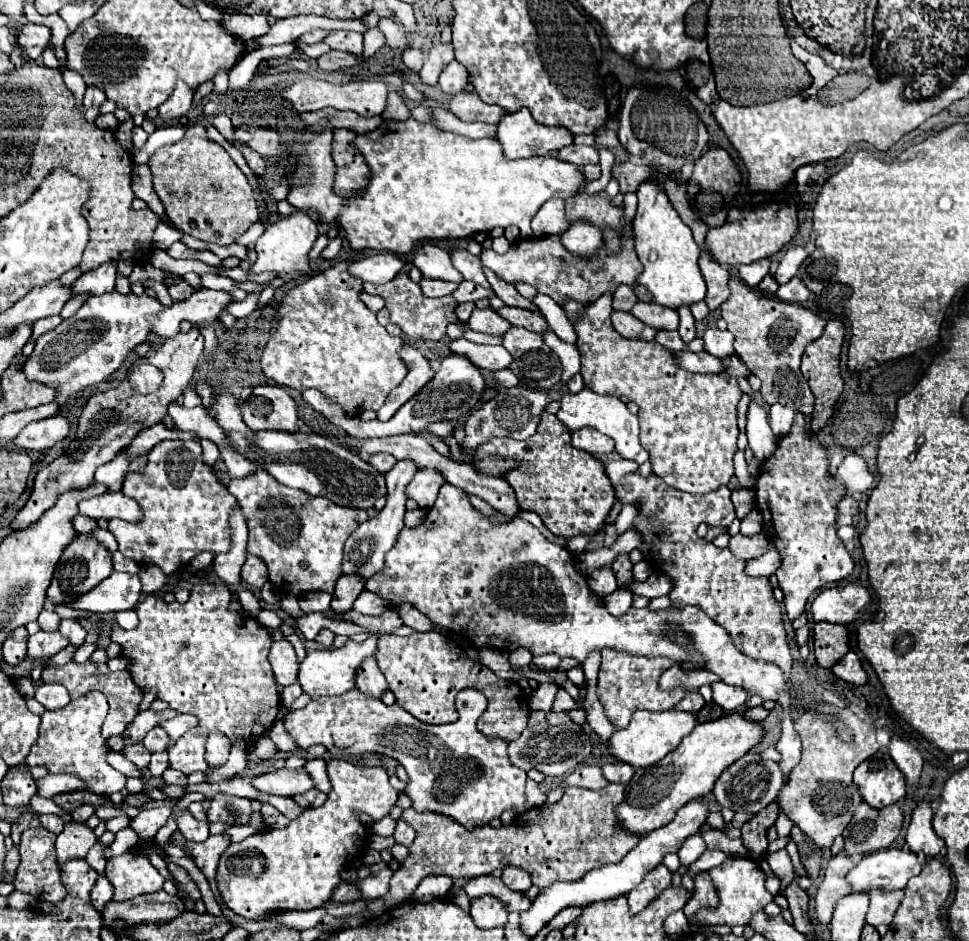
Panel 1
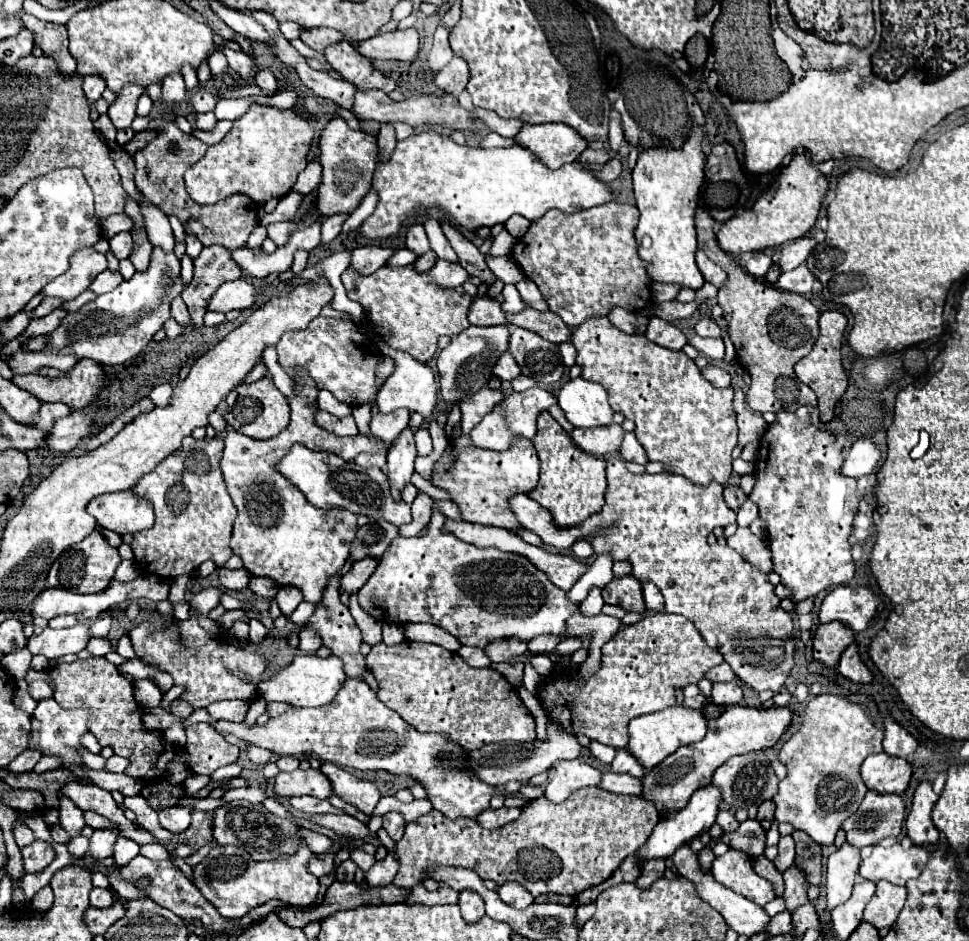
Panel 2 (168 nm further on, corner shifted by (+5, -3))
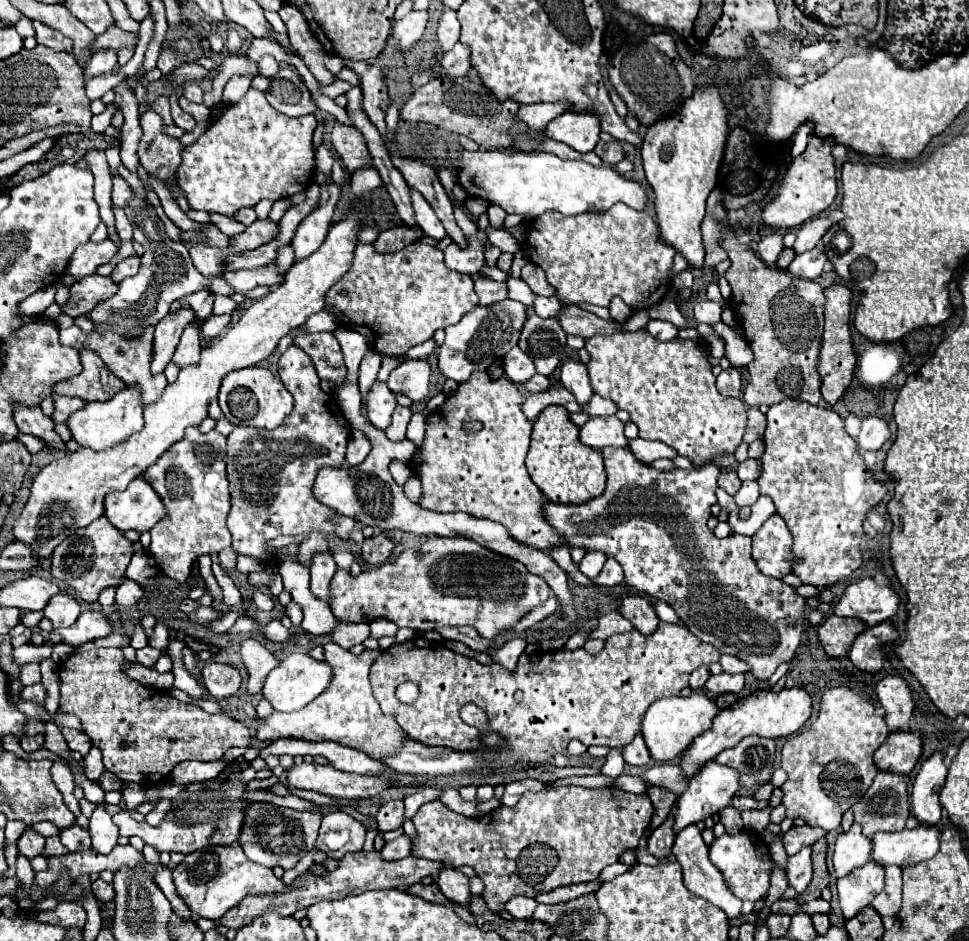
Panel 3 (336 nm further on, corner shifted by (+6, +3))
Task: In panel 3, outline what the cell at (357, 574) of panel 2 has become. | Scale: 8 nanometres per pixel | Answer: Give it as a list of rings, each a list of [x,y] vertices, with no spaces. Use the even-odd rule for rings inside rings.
[[[374,533],[364,541],[362,559],[366,565],[382,565],[394,551],[394,541],[388,539],[384,533]]]

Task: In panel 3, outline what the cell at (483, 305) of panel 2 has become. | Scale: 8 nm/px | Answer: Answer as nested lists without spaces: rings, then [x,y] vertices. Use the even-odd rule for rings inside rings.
[[[478,277],[476,279],[476,293],[480,297],[480,305],[492,305],[492,303],[508,297],[508,287],[506,287],[506,281],[494,281],[490,277]]]

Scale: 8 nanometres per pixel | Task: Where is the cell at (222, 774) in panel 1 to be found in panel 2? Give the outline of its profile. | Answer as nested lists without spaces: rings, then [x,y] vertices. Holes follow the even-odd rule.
[[[262,697],[256,699],[251,704],[245,716],[244,723],[247,725],[254,725],[256,723],[257,718],[265,713],[266,704],[266,701]]]

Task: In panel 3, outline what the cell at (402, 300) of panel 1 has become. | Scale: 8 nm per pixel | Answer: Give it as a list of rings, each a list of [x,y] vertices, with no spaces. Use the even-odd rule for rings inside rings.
[[[360,243],[350,271],[328,289],[324,311],[334,315],[340,325],[362,333],[368,339],[366,343],[370,349],[382,355],[406,355],[410,347],[432,339],[436,329],[446,329],[448,325],[458,323],[460,317],[476,305],[478,295],[474,291],[472,277],[448,269],[440,249],[426,243],[412,243],[396,253],[376,253],[372,243]]]

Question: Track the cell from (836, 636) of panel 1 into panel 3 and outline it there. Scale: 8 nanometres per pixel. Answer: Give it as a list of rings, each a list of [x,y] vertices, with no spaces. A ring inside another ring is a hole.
[[[830,615],[818,629],[818,639],[830,657],[848,655],[852,641],[866,629],[864,621]]]

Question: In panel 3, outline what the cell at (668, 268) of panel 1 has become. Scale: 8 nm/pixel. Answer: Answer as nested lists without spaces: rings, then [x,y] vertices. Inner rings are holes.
[[[716,83],[696,85],[676,115],[648,127],[642,145],[646,179],[656,195],[656,213],[662,239],[682,253],[690,265],[704,265],[704,243],[700,223],[706,213],[706,199],[718,181],[718,167],[728,139],[728,109]]]

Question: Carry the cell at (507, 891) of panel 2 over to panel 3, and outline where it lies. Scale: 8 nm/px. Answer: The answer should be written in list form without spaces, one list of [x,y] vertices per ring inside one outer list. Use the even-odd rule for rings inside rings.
[[[512,897],[512,901],[508,901],[506,911],[518,919],[518,921],[532,921],[536,909],[536,901],[530,897]]]

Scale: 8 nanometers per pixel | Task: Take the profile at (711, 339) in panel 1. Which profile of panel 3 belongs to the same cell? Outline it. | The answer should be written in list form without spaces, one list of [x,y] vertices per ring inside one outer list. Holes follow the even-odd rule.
[[[704,299],[704,301],[698,301],[694,305],[694,315],[696,315],[696,321],[698,323],[714,325],[714,323],[720,321],[720,313],[722,313],[722,305],[718,301]]]

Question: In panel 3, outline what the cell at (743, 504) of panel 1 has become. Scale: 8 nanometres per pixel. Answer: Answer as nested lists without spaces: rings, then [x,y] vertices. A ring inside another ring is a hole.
[[[720,471],[720,475],[718,475],[718,485],[722,489],[726,489],[730,495],[734,495],[740,489],[740,483],[742,481],[738,479],[736,471]]]

